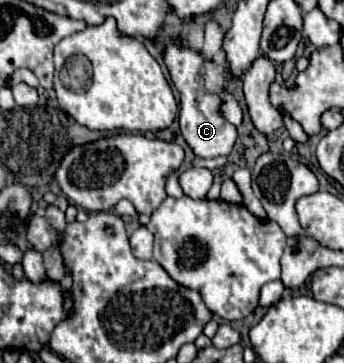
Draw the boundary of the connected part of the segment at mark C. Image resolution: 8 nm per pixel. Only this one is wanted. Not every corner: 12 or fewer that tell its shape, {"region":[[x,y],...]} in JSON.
{"region":[[174,41],[164,63],[180,131],[200,159],[228,155],[236,127],[218,111],[226,69]]}

